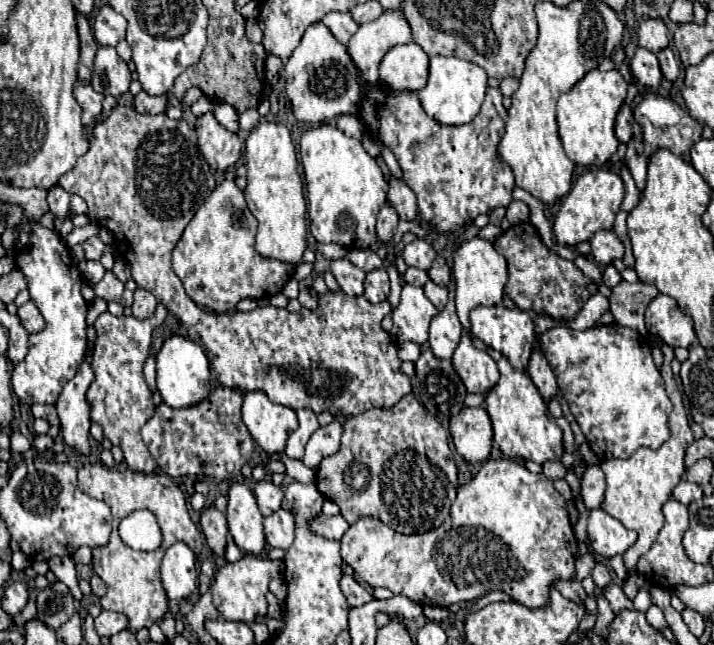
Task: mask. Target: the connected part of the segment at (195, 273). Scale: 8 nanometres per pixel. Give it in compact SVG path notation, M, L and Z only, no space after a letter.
M225 179L197 209L173 249L173 271L197 305L215 313L229 313L241 299L269 299L291 279L293 265L265 259L255 251L255 231L257 219L247 209L243 191L235 181Z

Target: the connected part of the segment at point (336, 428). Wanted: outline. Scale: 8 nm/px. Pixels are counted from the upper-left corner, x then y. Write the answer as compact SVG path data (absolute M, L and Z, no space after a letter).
M333 421L327 427L319 427L311 435L311 439L307 441L303 463L307 467L319 467L319 463L321 463L321 459L325 455L337 453L339 441L341 441L341 433L343 433L343 423L341 421Z

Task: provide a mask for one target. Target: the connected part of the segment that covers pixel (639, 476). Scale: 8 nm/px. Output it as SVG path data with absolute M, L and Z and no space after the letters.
M649 335L649 339L653 343L659 343L659 349L663 351L663 367L661 367L661 375L663 375L663 381L665 381L665 389L667 389L667 395L673 403L673 411L671 411L671 417L669 417L669 427L671 427L671 437L669 441L665 441L659 449L647 449L647 447L641 447L637 449L629 459L609 459L609 461L603 461L599 467L605 471L605 477L607 477L607 489L605 489L605 499L601 503L603 511L607 511L611 517L619 519L627 529L633 529L637 531L637 541L635 545L631 545L631 549L625 551L625 567L629 573L635 571L635 565L637 565L637 559L649 551L649 547L653 545L655 537L659 535L663 523L665 523L665 517L661 513L661 507L663 503L671 497L671 491L681 483L683 475L685 475L685 449L691 445L693 441L693 433L689 429L689 421L687 421L687 413L685 413L685 407L683 407L683 399L681 399L681 393L677 389L677 383L675 383L675 377L671 373L671 361L675 359L675 353L673 349L663 341L659 339L657 335Z

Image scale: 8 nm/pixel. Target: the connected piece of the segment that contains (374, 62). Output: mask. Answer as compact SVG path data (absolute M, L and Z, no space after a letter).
M385 11L379 19L371 21L371 23L365 23L357 29L357 33L349 39L347 43L347 53L349 57L355 61L355 67L361 71L361 81L363 81L363 89L361 93L365 95L367 89L373 89L373 87L379 87L379 63L383 59L383 55L399 45L399 43L411 43L411 29L409 29L409 23L405 21L405 15L401 11Z

